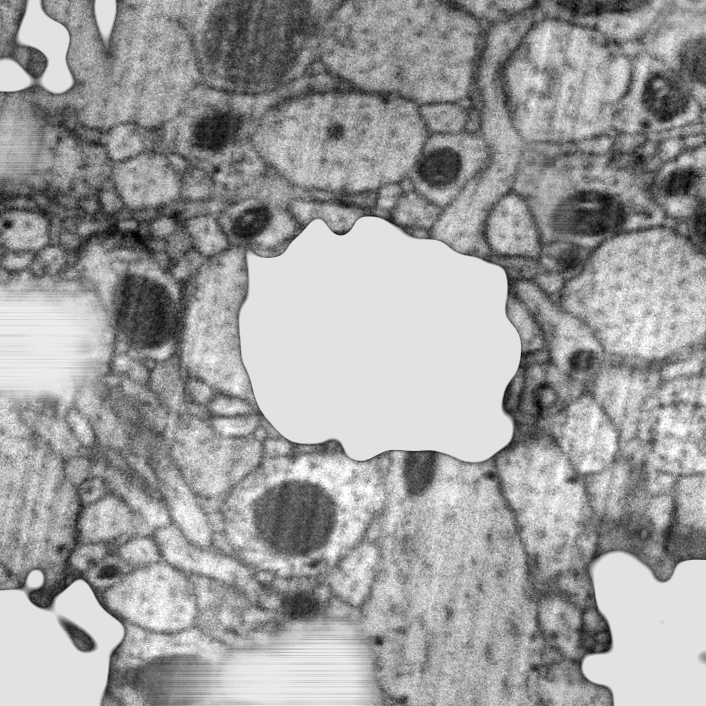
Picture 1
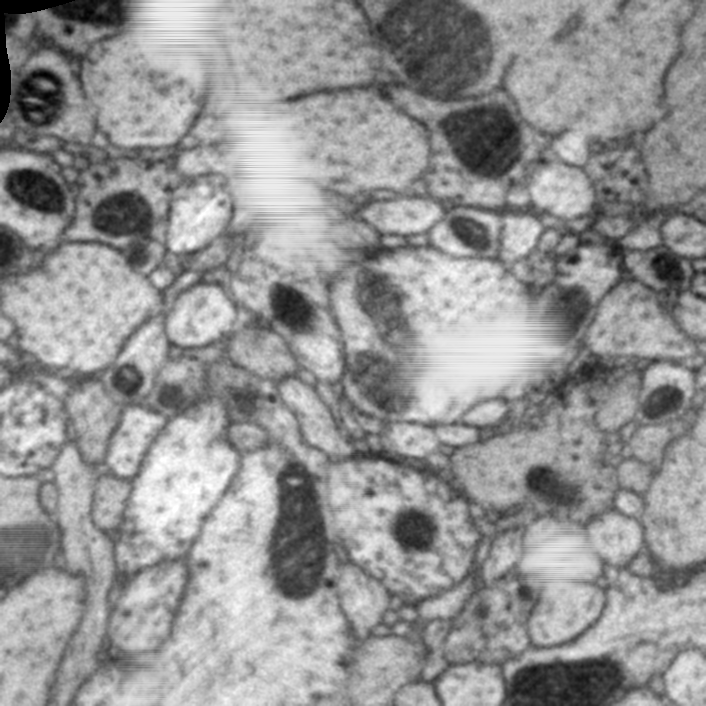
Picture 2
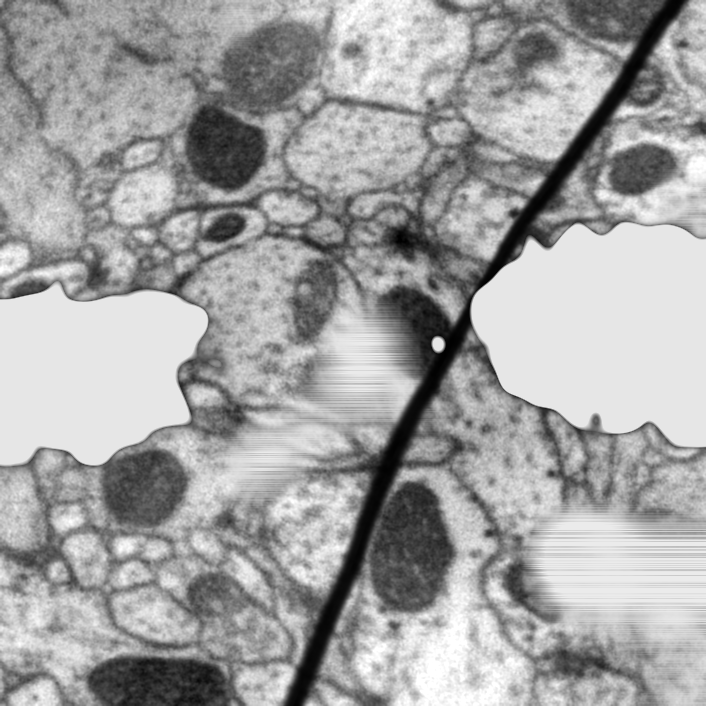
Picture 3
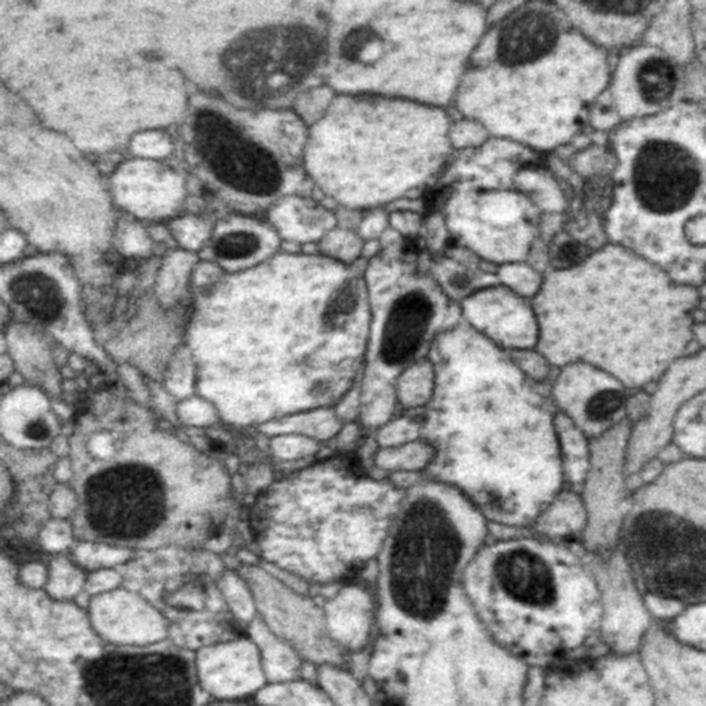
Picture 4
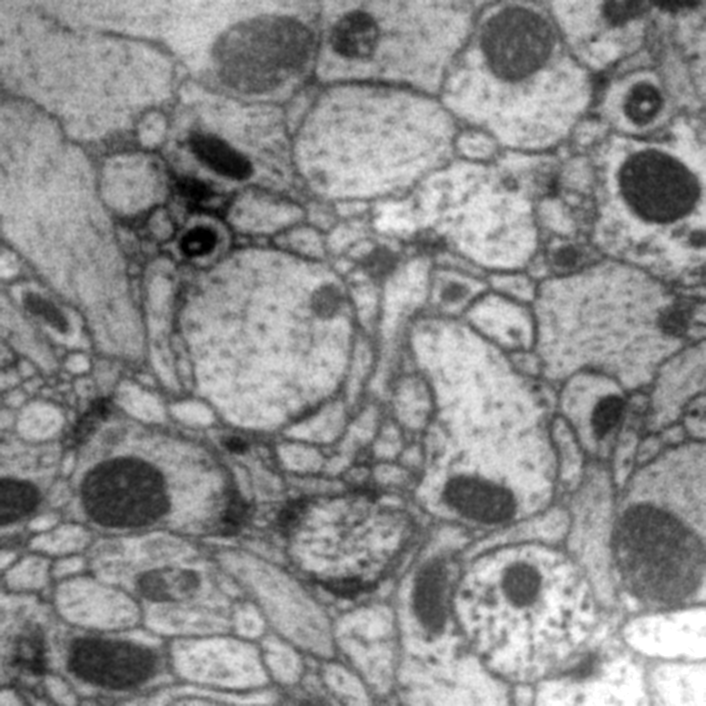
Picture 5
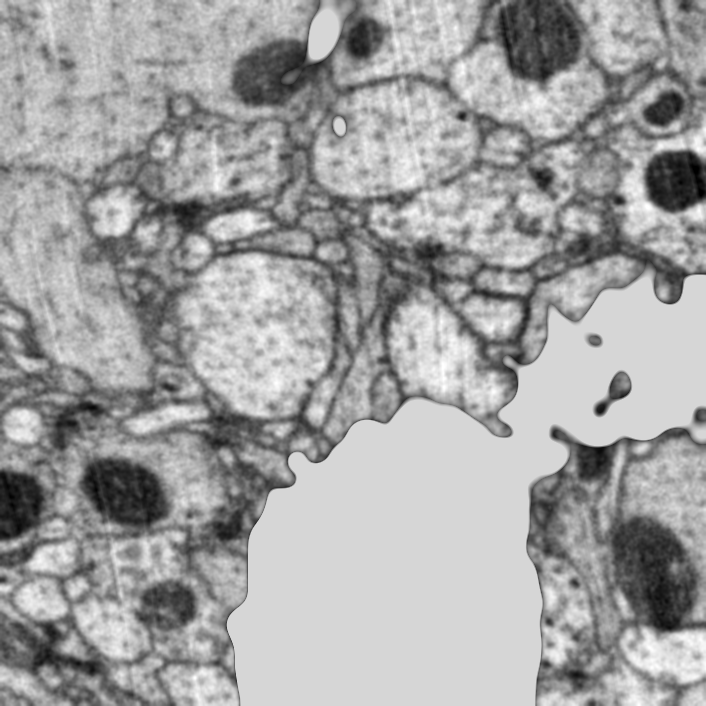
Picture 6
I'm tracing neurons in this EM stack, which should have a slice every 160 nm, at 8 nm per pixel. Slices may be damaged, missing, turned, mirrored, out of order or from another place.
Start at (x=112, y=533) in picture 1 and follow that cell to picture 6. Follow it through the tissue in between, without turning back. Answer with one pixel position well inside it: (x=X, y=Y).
(x=42, y=600)

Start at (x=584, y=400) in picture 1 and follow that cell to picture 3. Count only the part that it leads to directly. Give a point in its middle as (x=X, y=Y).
(x=565, y=431)

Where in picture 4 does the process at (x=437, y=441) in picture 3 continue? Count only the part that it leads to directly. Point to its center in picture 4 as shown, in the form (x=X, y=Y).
(x=412, y=457)

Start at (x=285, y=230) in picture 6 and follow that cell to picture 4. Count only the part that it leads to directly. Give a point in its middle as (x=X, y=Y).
(x=345, y=245)

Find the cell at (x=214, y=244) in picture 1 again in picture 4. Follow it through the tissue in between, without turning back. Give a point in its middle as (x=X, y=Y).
(x=190, y=230)

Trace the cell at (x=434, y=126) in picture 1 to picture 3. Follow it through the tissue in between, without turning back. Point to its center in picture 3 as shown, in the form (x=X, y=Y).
(x=447, y=133)

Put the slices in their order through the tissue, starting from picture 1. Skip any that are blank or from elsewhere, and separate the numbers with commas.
1, 2, 3, 4, 5, 6

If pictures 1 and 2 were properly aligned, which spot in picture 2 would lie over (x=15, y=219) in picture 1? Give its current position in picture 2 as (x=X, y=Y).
(x=689, y=218)

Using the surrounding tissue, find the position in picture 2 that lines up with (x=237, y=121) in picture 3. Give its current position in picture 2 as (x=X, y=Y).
(x=472, y=116)

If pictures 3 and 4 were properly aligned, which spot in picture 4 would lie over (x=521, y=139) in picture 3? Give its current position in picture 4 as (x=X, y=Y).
(x=518, y=129)

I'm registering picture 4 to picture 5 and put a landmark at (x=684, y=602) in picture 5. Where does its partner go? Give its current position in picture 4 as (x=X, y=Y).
(x=695, y=603)

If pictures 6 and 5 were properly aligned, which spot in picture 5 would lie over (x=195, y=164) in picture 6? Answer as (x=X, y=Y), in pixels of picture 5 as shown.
(x=196, y=147)

